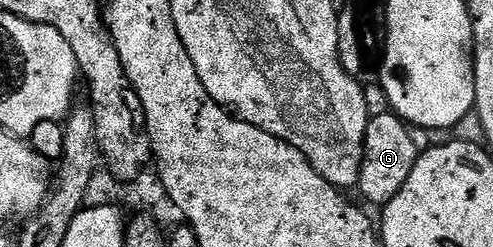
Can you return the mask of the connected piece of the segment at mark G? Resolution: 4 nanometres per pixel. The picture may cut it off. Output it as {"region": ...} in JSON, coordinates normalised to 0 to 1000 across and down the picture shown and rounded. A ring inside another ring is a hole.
{"region":[[[795,453],[755,466],[746,494],[744,543],[738,559],[738,648],[730,680],[730,737],[726,773],[738,802],[765,826],[769,842],[789,826],[793,802],[817,761],[817,745],[832,717],[842,656],[852,632],[852,595],[830,543],[828,506]]]}

